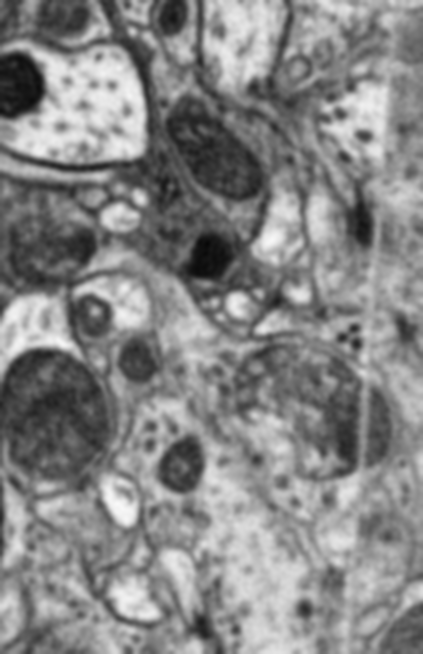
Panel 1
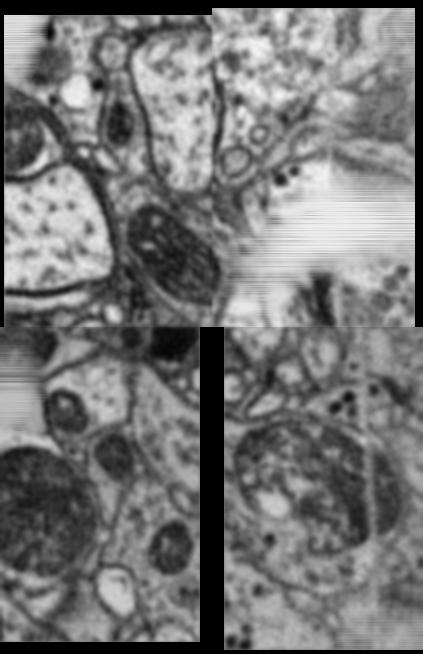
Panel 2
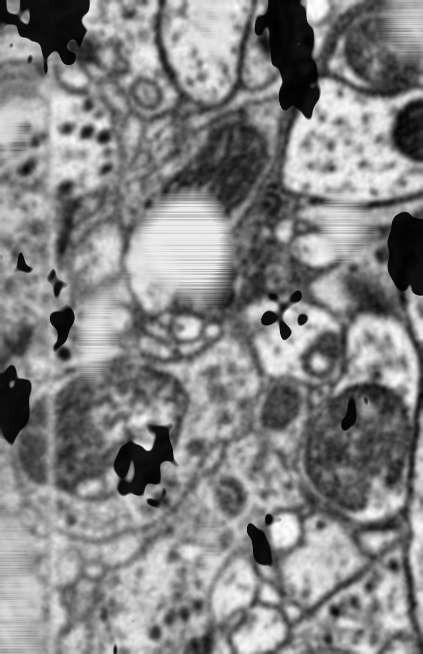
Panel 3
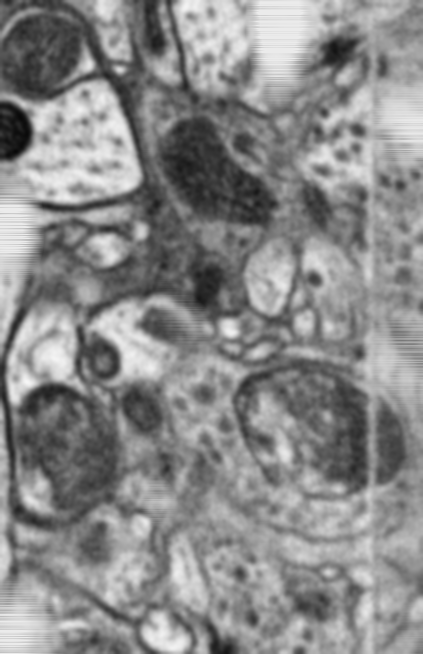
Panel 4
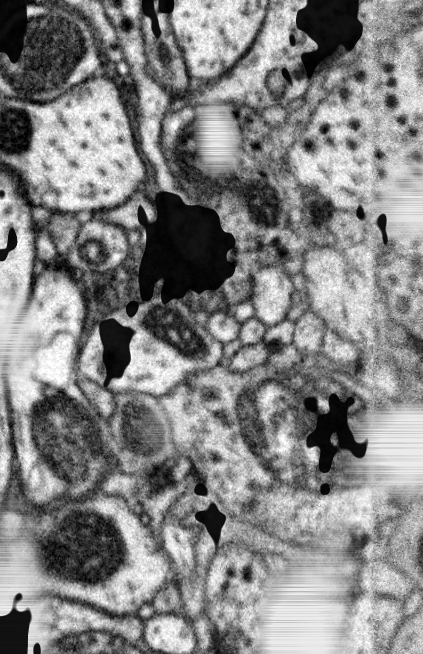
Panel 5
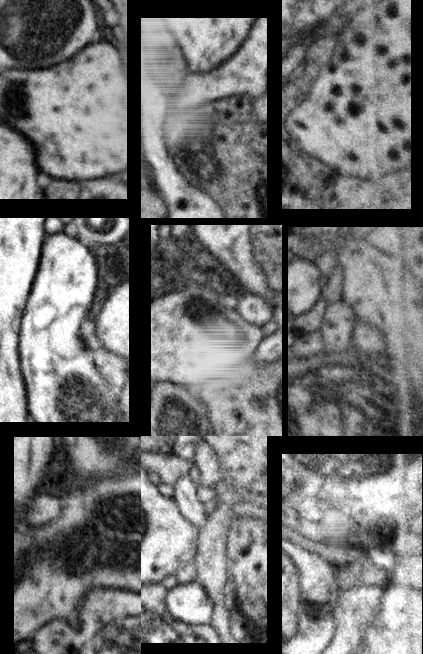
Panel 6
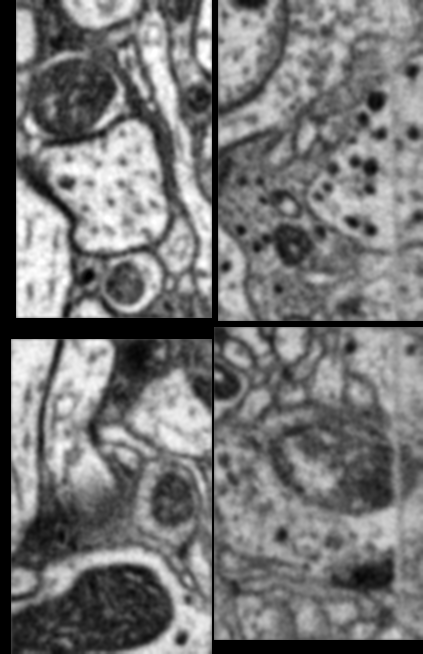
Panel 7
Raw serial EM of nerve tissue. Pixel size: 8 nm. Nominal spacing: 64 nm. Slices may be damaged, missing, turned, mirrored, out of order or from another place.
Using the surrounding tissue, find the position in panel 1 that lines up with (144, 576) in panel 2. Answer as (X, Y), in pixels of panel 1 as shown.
(151, 490)

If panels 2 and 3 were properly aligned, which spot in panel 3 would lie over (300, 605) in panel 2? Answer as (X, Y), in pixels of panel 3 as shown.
(126, 549)

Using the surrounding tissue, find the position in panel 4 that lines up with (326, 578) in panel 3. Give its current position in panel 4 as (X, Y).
(96, 578)

